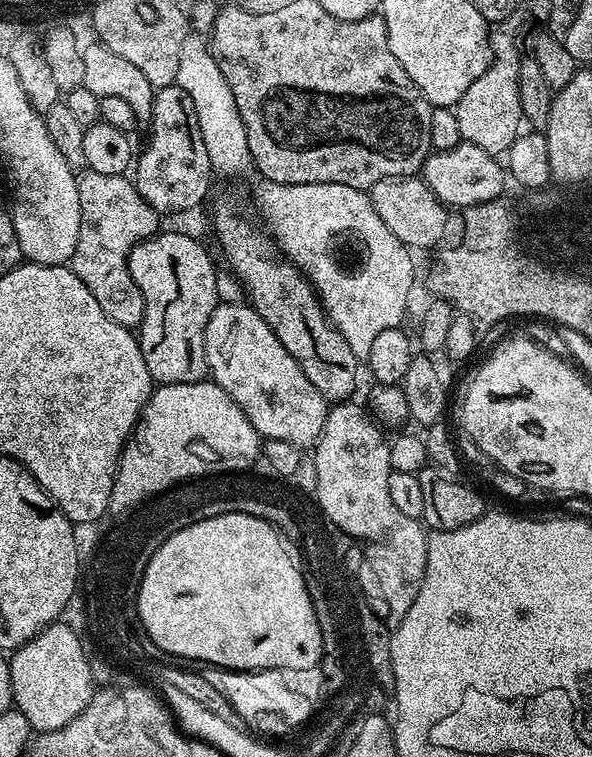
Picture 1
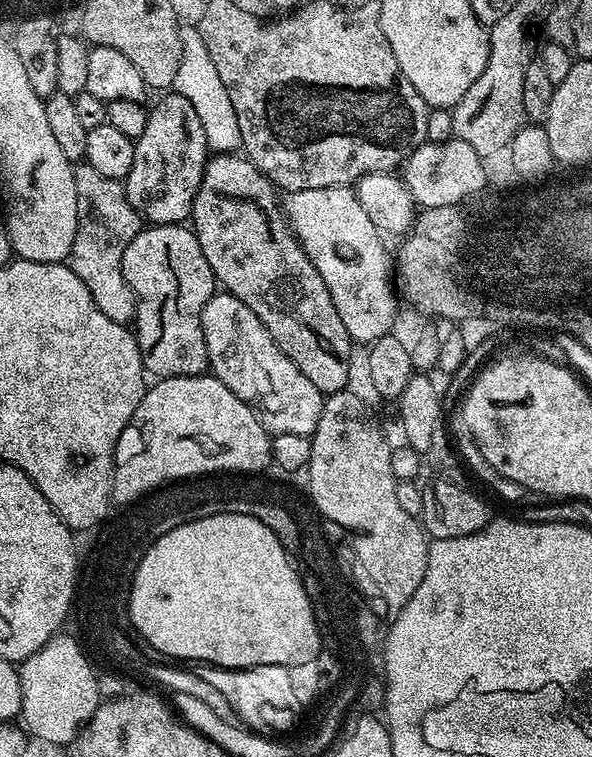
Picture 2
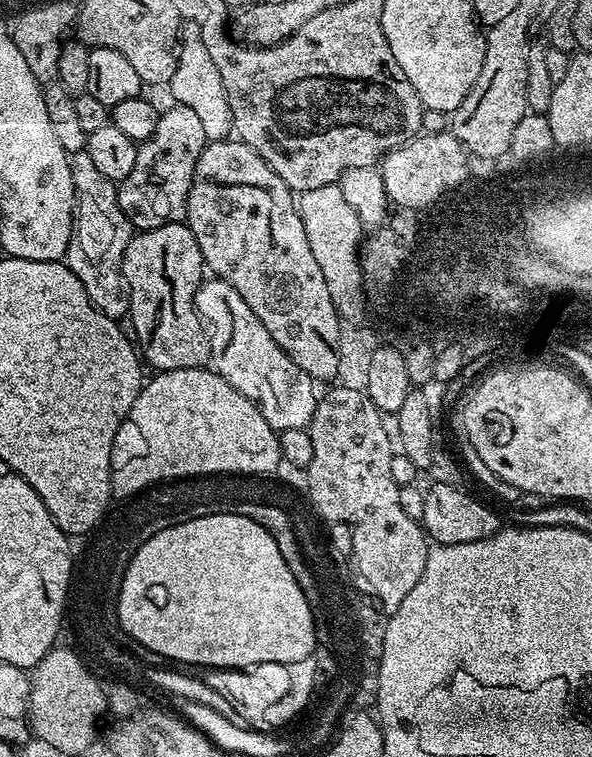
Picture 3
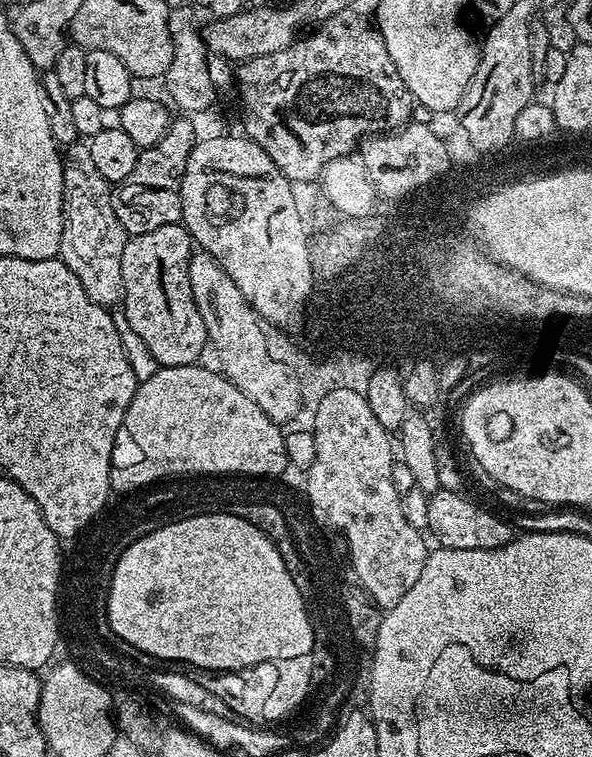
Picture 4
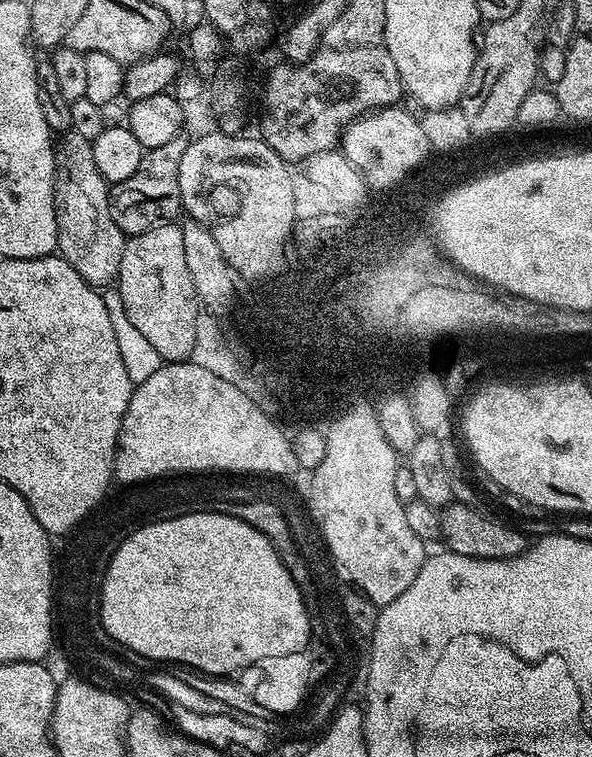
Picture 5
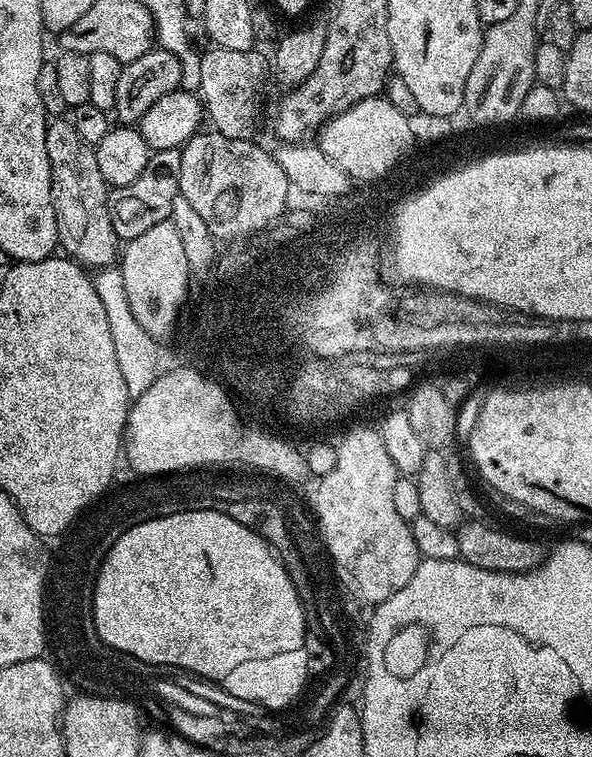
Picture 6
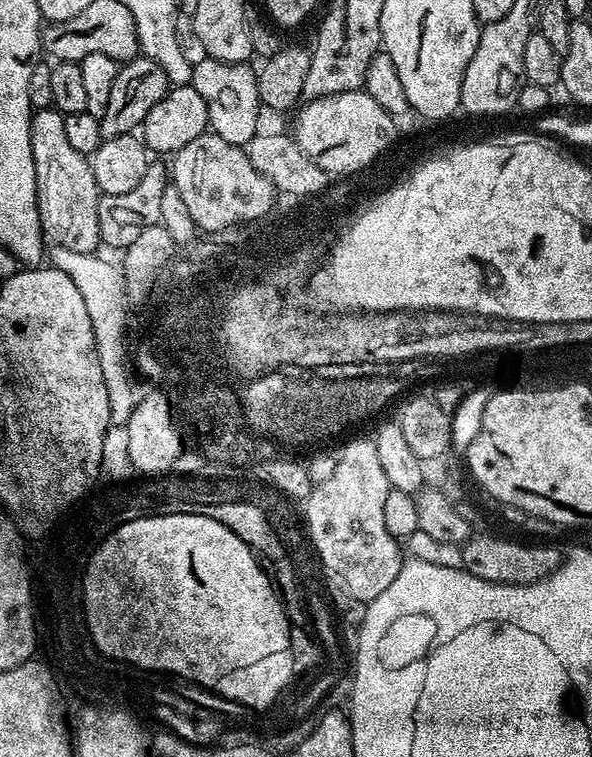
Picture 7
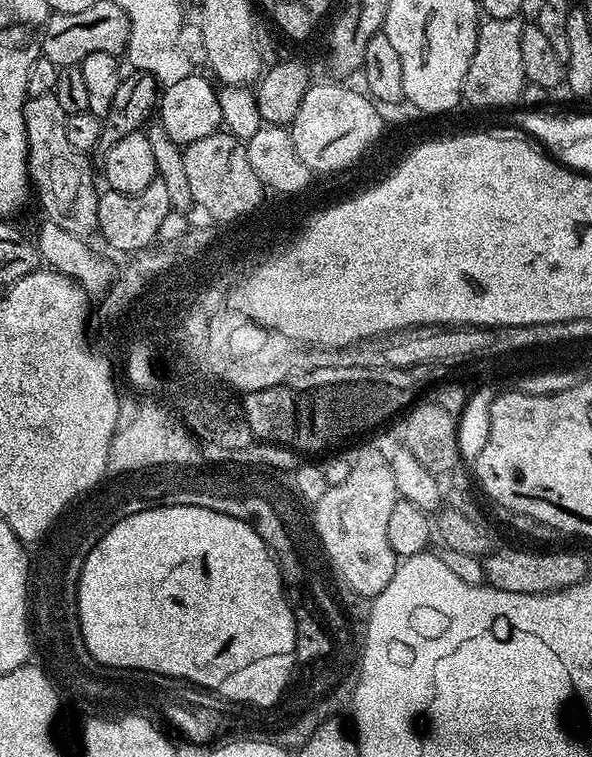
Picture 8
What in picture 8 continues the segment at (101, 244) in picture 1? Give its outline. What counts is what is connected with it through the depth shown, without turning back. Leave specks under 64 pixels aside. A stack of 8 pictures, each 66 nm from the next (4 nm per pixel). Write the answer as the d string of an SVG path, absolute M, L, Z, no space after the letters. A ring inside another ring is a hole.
M54 94L29 96L24 101L26 142L28 143L28 170L34 185L34 196L44 207L44 216L54 221L62 230L84 238L97 231L96 201L98 187L92 177L92 164L85 153L74 150L66 138L66 118L58 98Z

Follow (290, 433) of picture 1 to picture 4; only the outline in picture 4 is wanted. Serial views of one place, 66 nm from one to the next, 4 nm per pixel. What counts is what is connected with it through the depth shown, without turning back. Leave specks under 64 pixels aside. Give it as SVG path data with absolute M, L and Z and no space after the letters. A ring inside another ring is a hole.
M198 250L193 253L188 273L191 294L207 328L211 349L214 348L220 362L221 373L252 398L272 421L286 424L304 406L295 372L269 356L264 335L260 331L259 317L242 298L242 292L235 286L234 280L208 252Z

